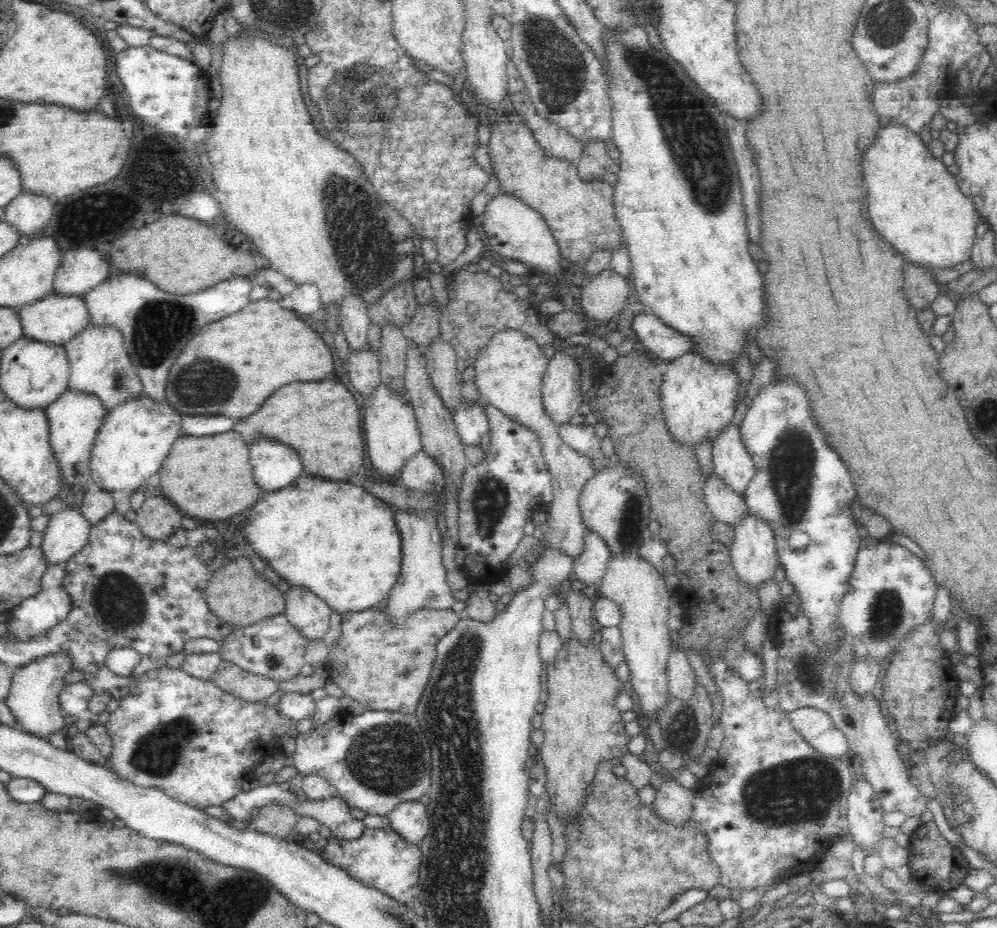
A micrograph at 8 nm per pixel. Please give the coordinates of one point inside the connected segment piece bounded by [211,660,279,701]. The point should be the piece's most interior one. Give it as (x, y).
(232, 679)

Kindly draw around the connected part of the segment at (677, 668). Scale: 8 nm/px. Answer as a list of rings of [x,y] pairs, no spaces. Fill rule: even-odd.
[[[677,646],[673,648],[666,666],[668,693],[672,697],[688,700],[693,693],[696,682],[695,672],[682,652]]]

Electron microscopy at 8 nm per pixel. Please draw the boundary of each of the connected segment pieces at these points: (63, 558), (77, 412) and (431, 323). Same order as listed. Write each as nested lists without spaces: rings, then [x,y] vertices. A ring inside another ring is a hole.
[[[65,507],[58,514],[51,516],[48,527],[44,531],[42,542],[42,551],[45,558],[49,561],[48,566],[66,562],[74,554],[77,554],[88,543],[89,533],[91,530],[90,522],[82,515],[80,507]]]
[[[66,389],[54,402],[46,408],[46,417],[50,429],[50,447],[60,465],[63,486],[71,490],[88,490],[92,486],[89,460],[96,433],[106,414],[106,409],[98,395],[76,392]]]
[[[426,303],[416,307],[412,320],[401,329],[407,341],[414,341],[418,347],[425,350],[432,339],[440,334],[439,323],[438,307]]]

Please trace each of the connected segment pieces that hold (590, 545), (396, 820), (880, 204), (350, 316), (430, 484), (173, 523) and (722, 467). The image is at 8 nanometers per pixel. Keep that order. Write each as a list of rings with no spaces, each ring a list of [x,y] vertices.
[[[587,532],[584,551],[574,559],[573,577],[588,586],[601,586],[611,553],[606,542],[594,532]]]
[[[400,802],[388,815],[389,824],[407,843],[418,843],[428,834],[430,823],[427,806],[416,802]]]
[[[894,121],[882,126],[864,152],[862,170],[868,184],[872,224],[902,254],[906,263],[932,269],[951,268],[971,258],[978,219],[973,196],[962,193],[955,176],[948,172],[942,159],[932,155],[918,133]]]
[[[350,293],[339,304],[340,326],[348,341],[348,349],[357,353],[368,347],[367,332],[370,323],[368,306],[362,295]]]
[[[420,450],[414,453],[401,468],[398,483],[422,492],[442,492],[444,471],[442,465]]]
[[[159,492],[146,497],[136,513],[135,524],[152,540],[168,540],[180,528],[184,516],[178,506]]]
[[[732,420],[712,440],[713,472],[743,495],[755,475],[755,464]]]

